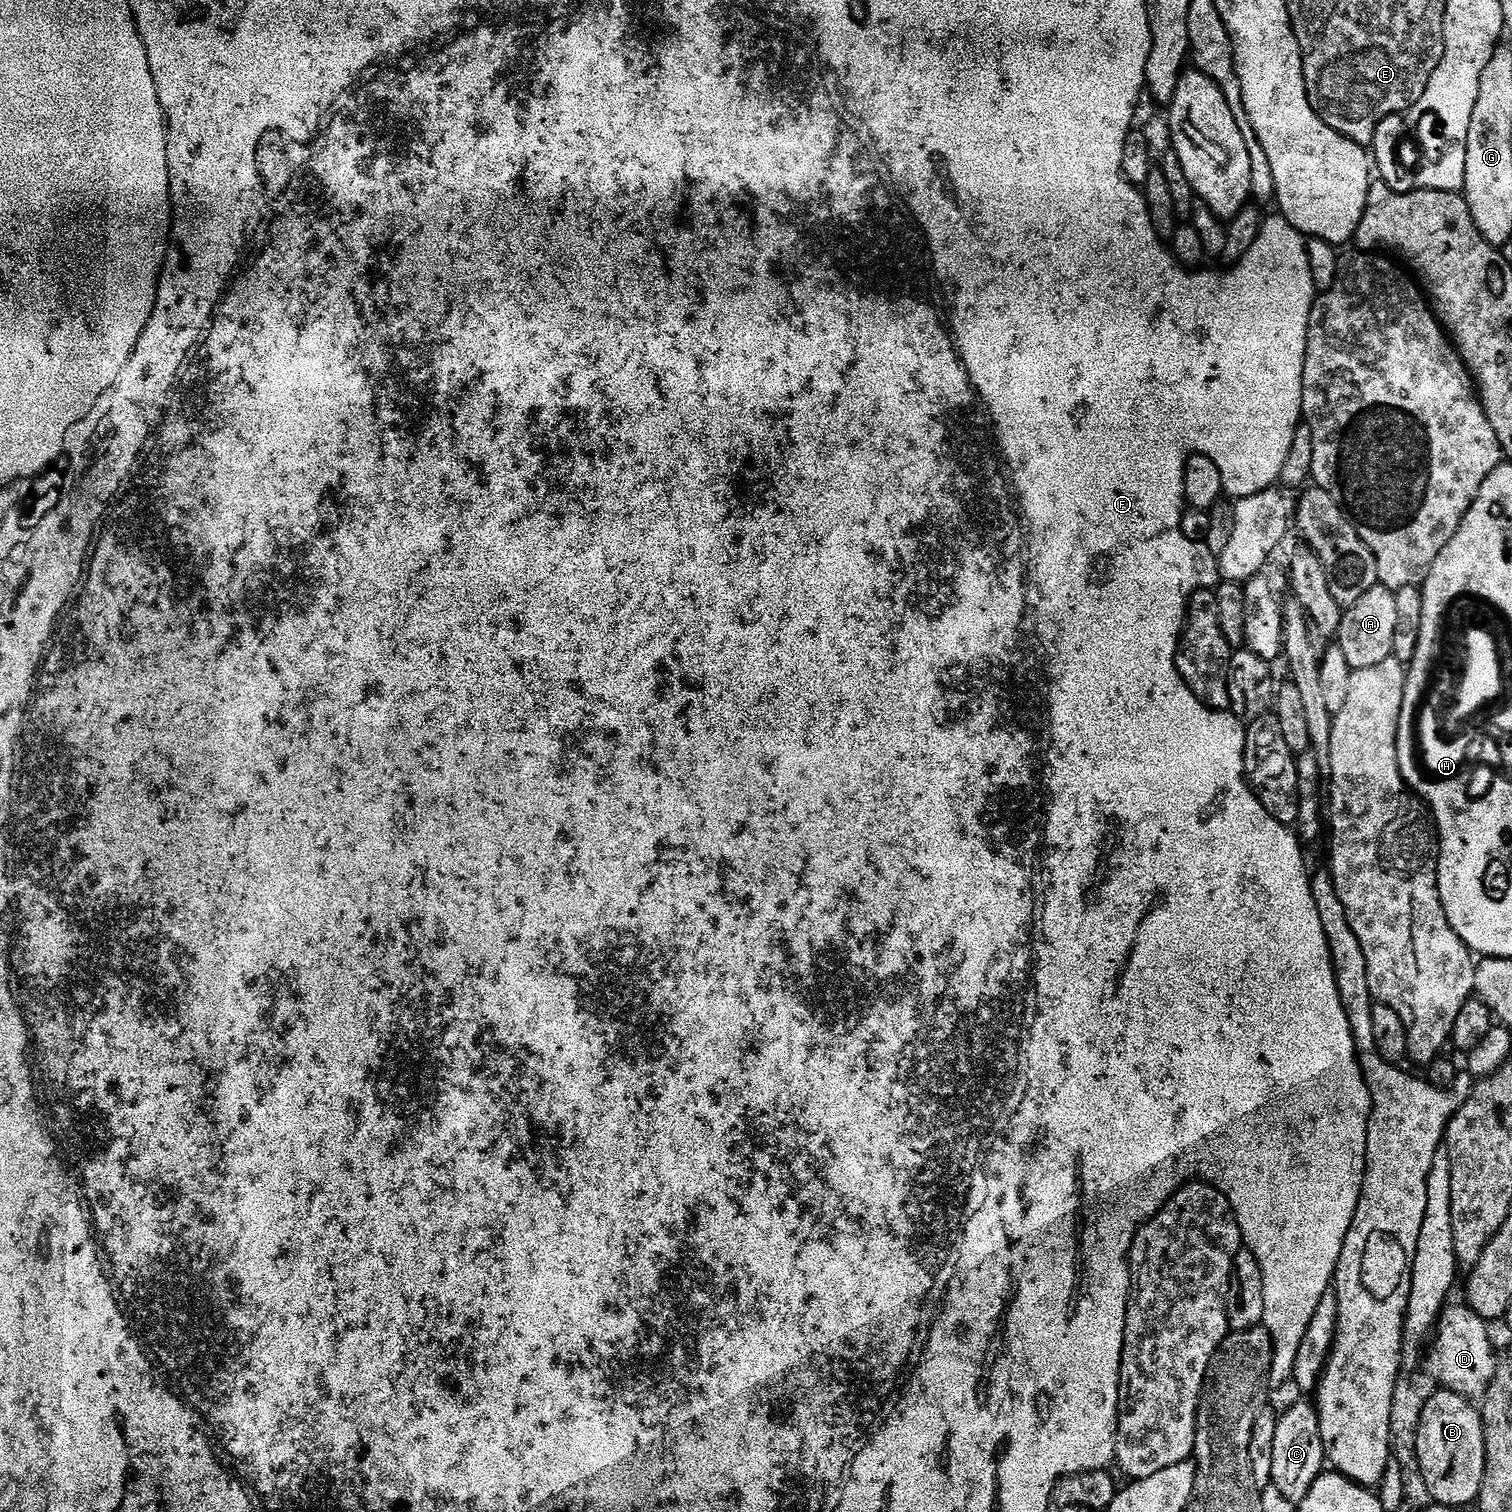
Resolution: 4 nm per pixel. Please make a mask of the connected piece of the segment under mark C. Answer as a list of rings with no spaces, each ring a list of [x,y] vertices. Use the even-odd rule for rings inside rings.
[[[1315,1403],[1290,1405],[1284,1413],[1279,1413],[1276,1421],[1271,1487],[1276,1488],[1282,1498],[1298,1506],[1304,1501],[1306,1494],[1310,1494],[1310,1486],[1314,1486],[1325,1468],[1324,1443]]]

